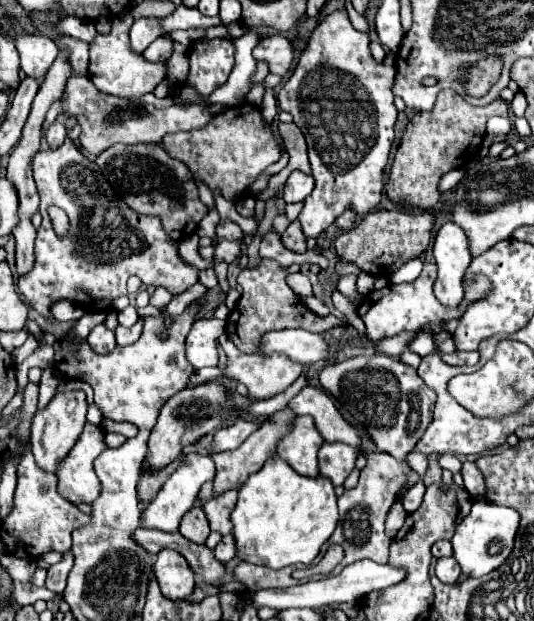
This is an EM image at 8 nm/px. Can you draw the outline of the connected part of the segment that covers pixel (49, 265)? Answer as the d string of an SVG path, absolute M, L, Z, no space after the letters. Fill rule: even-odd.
M66 138L64 144L54 152L38 152L34 156L34 180L40 192L40 214L42 224L38 228L36 236L36 264L34 270L26 276L20 276L18 288L28 300L28 304L38 310L44 318L52 320L50 306L56 300L72 300L86 310L104 310L110 306L110 300L118 296L126 296L126 280L130 276L138 276L144 284L150 286L164 286L170 294L182 294L192 284L198 282L198 270L192 266L186 266L178 256L178 242L172 240L164 228L158 216L144 216L134 212L116 192L110 190L108 180L98 170L96 162L88 160L78 146ZM58 206L68 214L70 230L64 238L60 238L50 222L48 208Z

